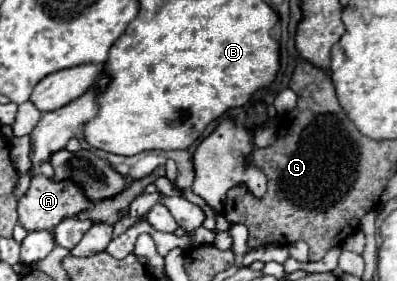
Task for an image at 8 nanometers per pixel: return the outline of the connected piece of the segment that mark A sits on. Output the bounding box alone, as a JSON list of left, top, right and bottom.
[19,174,91,230]

